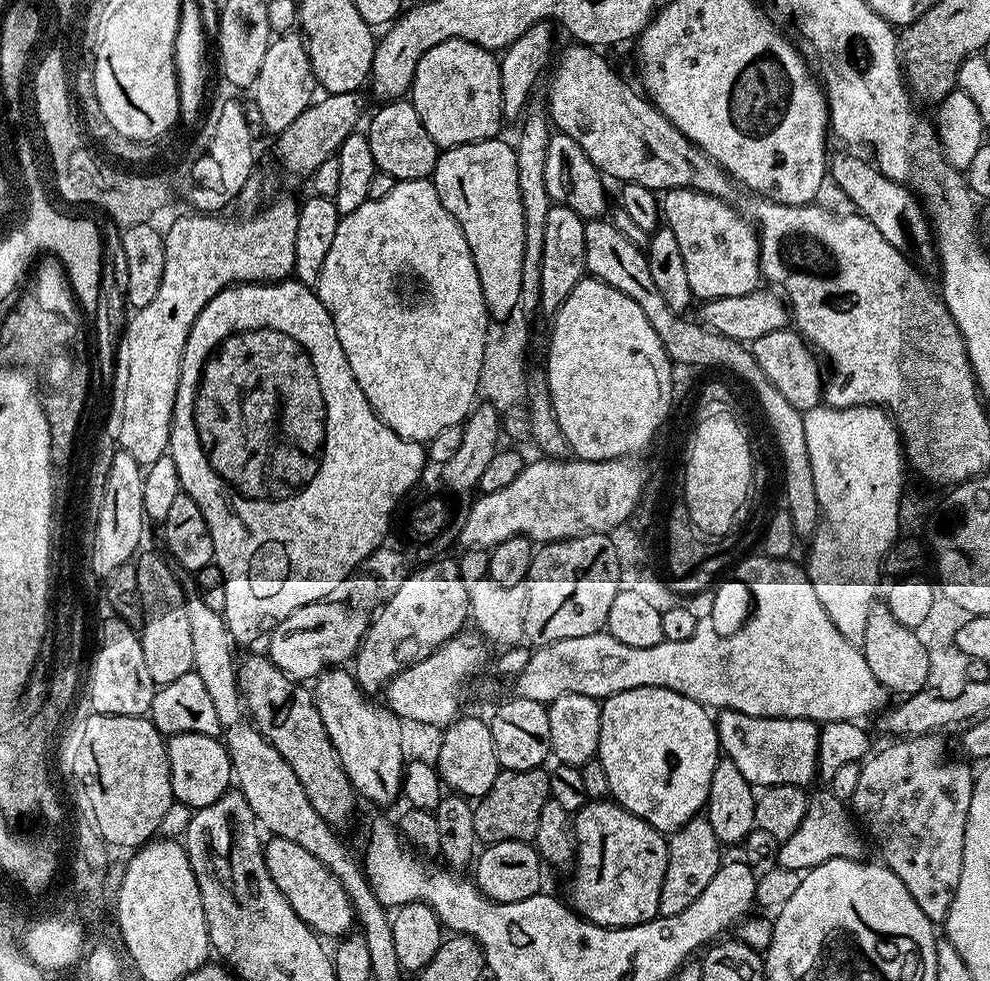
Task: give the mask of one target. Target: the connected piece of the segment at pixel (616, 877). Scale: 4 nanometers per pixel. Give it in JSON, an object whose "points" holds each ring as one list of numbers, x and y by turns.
{"points":[[611,799,588,800,574,816,576,877,570,904,585,920,603,928,629,928,656,919,658,898,668,865,668,841,642,818,627,812]]}

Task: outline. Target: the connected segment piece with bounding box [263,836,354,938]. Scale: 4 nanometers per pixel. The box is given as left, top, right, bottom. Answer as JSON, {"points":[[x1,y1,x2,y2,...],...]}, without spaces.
{"points":[[272,836,269,841,269,844,267,841,263,845,266,868,298,918,324,938,340,938,351,933,354,928,354,913,342,882,338,882,338,878,330,874,330,870,326,870,326,866,318,862,318,858,314,858,314,854,302,850,298,842,290,842,290,838,281,836]]}

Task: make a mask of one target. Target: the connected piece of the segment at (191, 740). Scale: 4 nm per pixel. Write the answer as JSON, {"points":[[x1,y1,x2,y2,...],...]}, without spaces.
{"points":[[183,730,177,732,177,736,169,735,166,740,174,800,184,803,191,810,210,806,222,798,234,780,228,749,215,736]]}

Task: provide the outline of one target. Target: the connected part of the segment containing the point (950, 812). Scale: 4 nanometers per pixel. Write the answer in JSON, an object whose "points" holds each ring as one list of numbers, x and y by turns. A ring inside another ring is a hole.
{"points":[[929,734,896,738,888,742,892,744,886,745,881,752,873,751,859,765,858,787,854,789,850,801,855,819,870,840,872,835,880,851,879,859,890,871,898,874,898,878,902,878,902,886,910,890,910,898,918,902,922,914,926,914,926,918,930,918,936,926,943,925,944,919,950,914,958,878,962,874,966,822,974,783,974,772,963,764,963,759,948,760,942,737,940,734]]}

